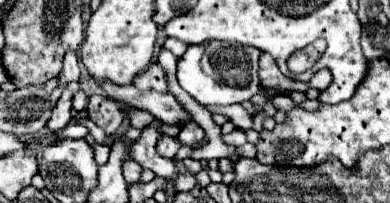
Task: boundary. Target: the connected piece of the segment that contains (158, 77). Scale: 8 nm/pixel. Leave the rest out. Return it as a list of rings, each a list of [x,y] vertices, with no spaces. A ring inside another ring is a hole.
[[[151,63],[149,69],[141,75],[135,77],[133,85],[143,91],[143,89],[157,89],[157,91],[169,91],[169,85],[167,85],[167,77],[163,73],[163,67],[159,63]]]

